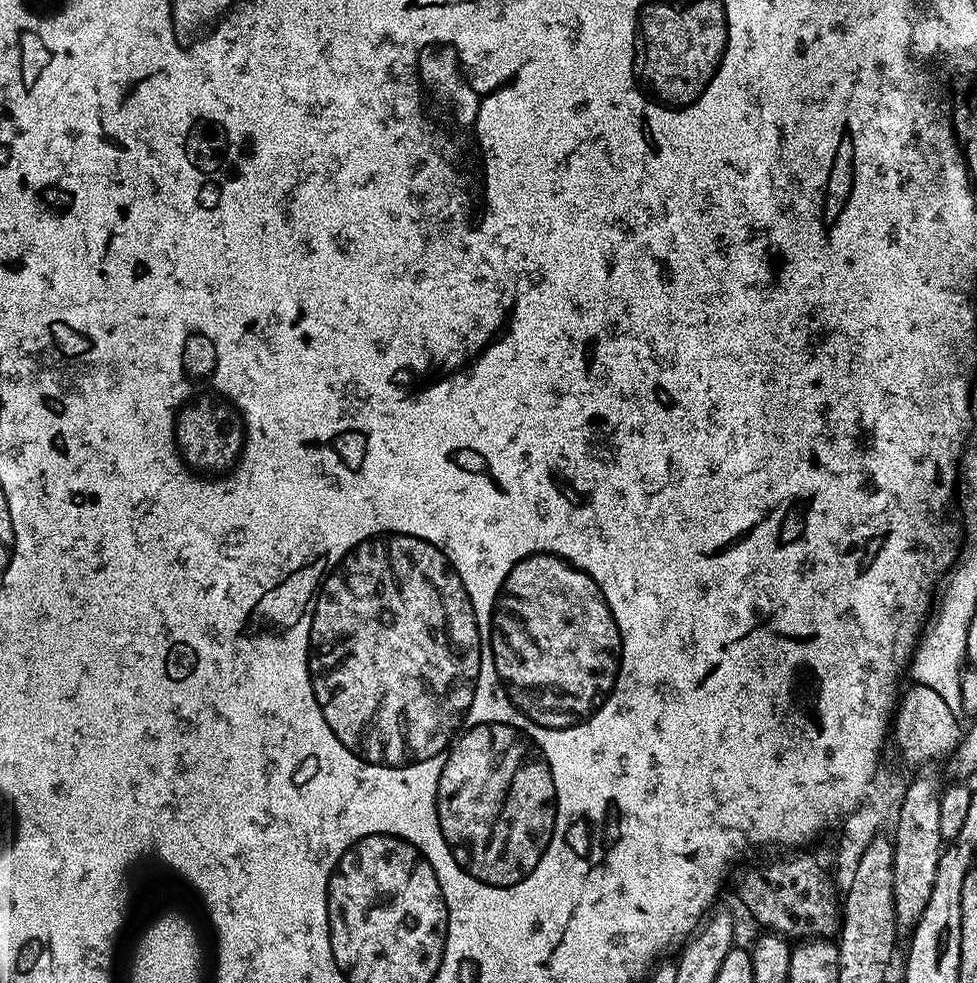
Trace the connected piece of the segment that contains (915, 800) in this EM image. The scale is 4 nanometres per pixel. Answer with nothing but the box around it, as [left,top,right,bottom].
[893,763,942,930]

